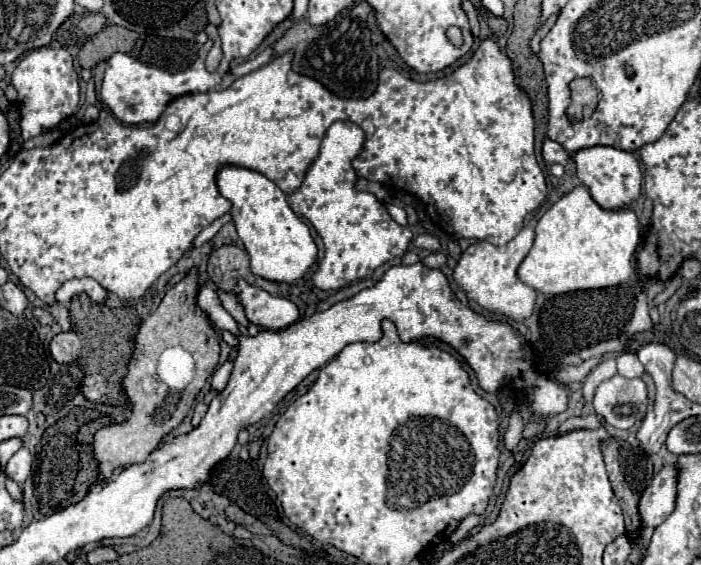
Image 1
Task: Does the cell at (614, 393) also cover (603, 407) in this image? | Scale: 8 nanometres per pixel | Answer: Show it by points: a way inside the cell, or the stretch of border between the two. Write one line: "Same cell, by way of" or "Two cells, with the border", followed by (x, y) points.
Same cell, by way of (601, 405)

